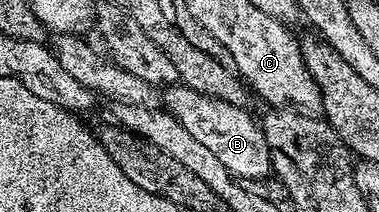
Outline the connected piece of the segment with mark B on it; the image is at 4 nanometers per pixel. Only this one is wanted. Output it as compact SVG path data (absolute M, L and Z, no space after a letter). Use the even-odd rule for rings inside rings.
M172 83L163 90L163 108L175 117L198 143L210 147L210 151L241 182L251 183L267 178L272 173L272 156L264 138L261 124L247 113L247 108L230 105L217 97L196 93L183 83Z

